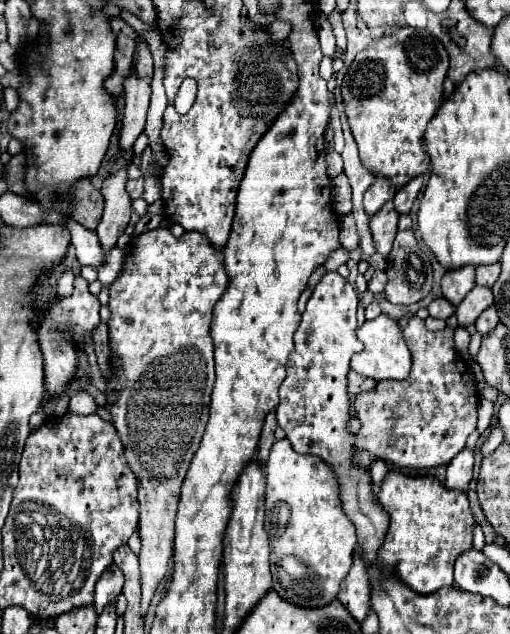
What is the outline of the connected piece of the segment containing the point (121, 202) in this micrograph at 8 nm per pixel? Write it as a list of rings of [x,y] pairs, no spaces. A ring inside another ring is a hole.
[[[126,165],[112,177],[108,177],[102,185],[102,195],[106,199],[104,207],[104,217],[102,223],[98,225],[96,233],[102,243],[104,253],[110,251],[110,247],[116,245],[118,237],[124,233],[130,213],[132,213],[132,199],[126,193]]]

